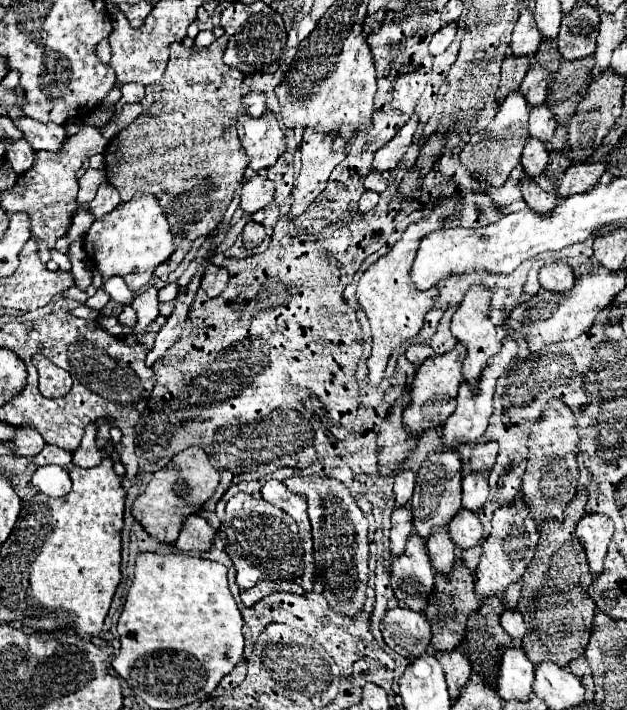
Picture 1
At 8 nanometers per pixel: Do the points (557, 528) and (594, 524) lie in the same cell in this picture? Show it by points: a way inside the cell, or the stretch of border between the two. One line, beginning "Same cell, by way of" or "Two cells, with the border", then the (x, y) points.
Two cells, with the border (585, 514), (576, 525), (575, 534), (584, 548), (590, 573), (594, 577)

